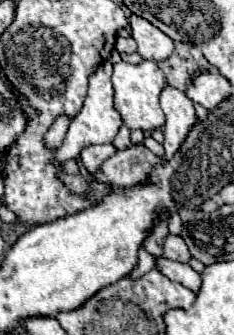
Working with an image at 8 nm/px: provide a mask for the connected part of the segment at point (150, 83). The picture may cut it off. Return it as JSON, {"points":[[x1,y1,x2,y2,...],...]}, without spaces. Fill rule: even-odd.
{"points":[[142,60,138,64,128,64,128,62,118,62,114,64,114,74,112,74,112,86,114,86,114,108,122,116,122,122,130,130,156,130,162,128,164,114,160,108,160,92,162,86,166,84,166,78,162,70,156,66,152,60]]}

